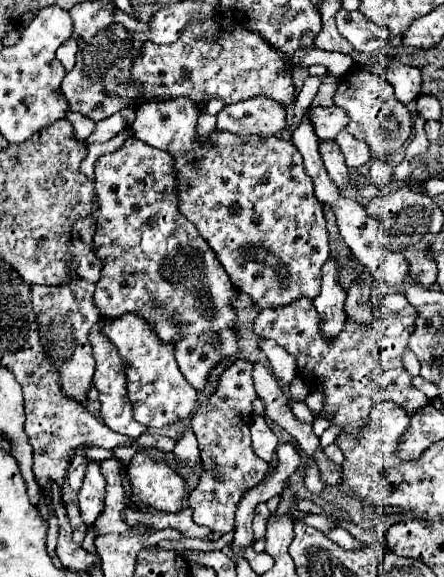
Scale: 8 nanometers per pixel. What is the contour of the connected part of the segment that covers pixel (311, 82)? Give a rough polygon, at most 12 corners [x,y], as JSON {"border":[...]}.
{"border":[[309,76],[296,98],[294,131],[301,123],[305,111],[325,77]]}

